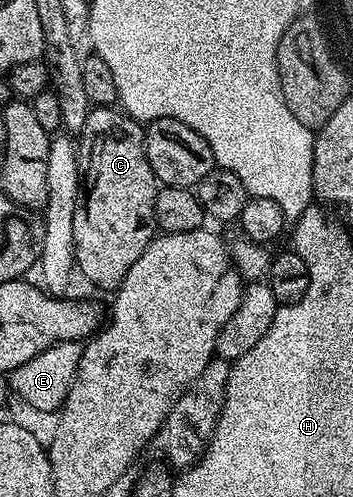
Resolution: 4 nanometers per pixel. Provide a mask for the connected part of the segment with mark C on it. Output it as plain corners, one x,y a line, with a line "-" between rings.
92,107
88,110
88,118
86,123
78,131
78,149
82,157
82,189
79,205
74,211
74,251
75,268
89,281
92,285
97,285
100,289
109,289
115,291
119,289
122,279
126,275
126,271
130,271
130,267
134,267
134,262
138,260
138,255
142,255
142,251
146,251
148,244
152,242
153,237
157,236
158,226
156,223
156,195
158,192
158,182
154,171
150,167
150,163
146,159
146,151
144,150
144,130
145,126
137,121
135,117
128,116
127,113
116,107

